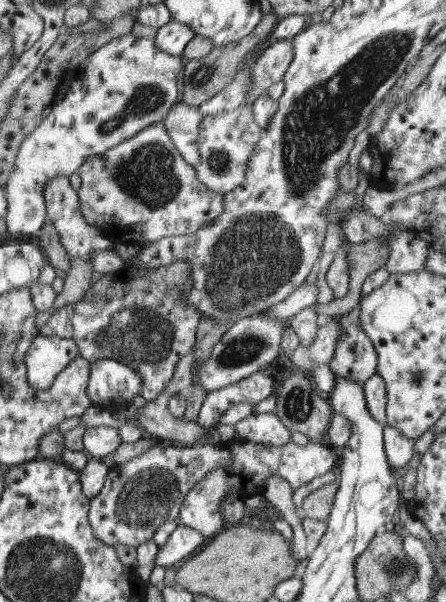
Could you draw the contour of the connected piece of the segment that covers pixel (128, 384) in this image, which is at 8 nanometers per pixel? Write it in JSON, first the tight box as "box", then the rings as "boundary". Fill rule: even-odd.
{"box":[87,359,143,408],"boundary":[[[98,359],[92,362],[91,379],[87,391],[89,396],[100,407],[112,406],[118,408],[126,404],[130,404],[137,394],[141,394],[143,390],[143,378],[141,374],[130,365],[117,360]]]}

